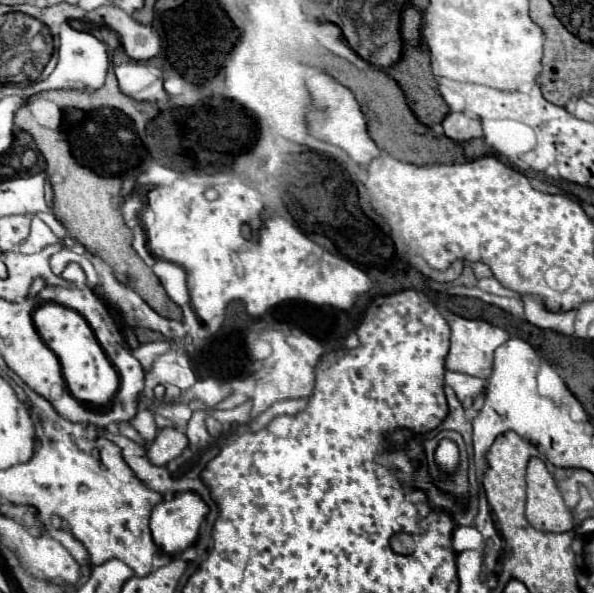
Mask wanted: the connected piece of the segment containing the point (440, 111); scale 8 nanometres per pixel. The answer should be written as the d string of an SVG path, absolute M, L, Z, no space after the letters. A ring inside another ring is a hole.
M425 42L419 46L419 48L411 48L411 46L405 46L403 50L403 58L395 64L395 66L389 66L385 68L387 74L391 74L399 86L403 88L405 96L407 96L407 102L411 106L411 110L415 112L415 116L427 124L427 126L433 126L433 124L441 124L443 118L449 114L449 106L447 102L443 100L439 88L437 88L437 78L431 70L431 56L429 56L429 50L425 46Z

